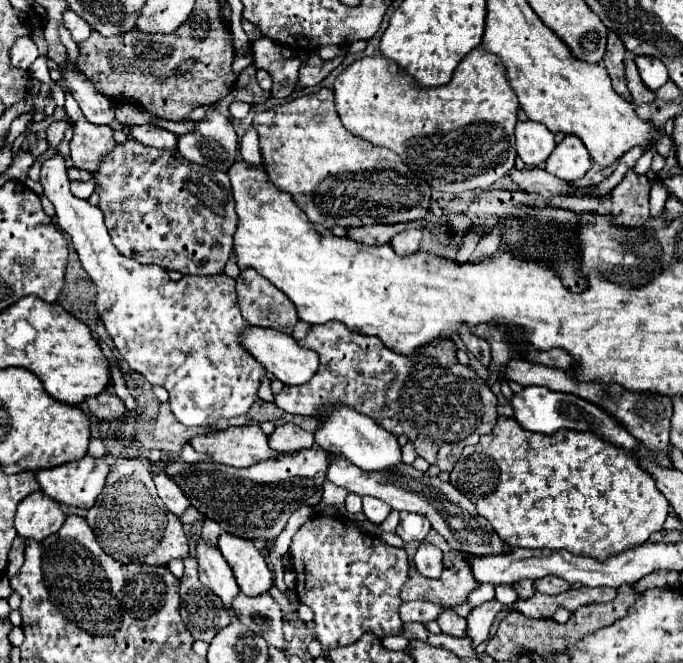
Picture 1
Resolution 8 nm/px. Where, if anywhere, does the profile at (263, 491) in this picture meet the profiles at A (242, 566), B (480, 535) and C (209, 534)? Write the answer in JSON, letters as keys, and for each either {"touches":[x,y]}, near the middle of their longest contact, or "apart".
{"A":{"touches":[240,536]},"B":{"touches":[328,466]},"C":{"touches":[216,522]}}

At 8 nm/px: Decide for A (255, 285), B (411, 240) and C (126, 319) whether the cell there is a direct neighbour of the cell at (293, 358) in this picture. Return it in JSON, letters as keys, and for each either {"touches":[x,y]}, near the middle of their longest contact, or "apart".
{"A":{"touches":[271,329]},"B":"apart","C":{"touches":[249,352]}}

